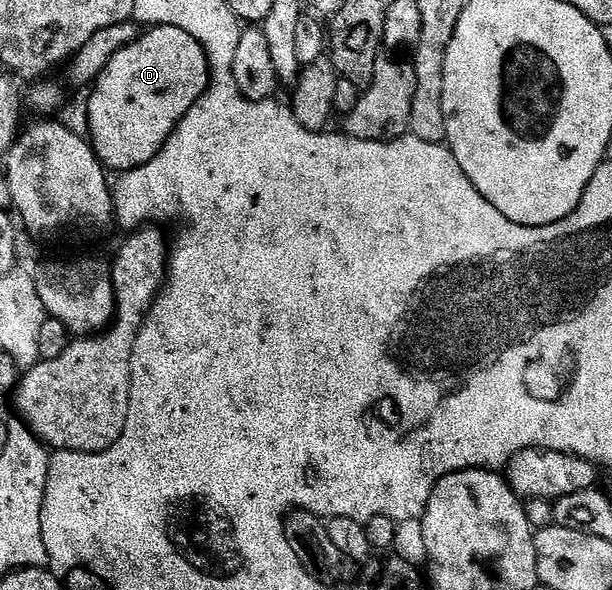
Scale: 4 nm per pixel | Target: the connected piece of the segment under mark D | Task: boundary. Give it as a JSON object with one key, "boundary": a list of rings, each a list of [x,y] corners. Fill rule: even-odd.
{"boundary":[[[150,27],[138,34],[137,40],[127,49],[119,49],[111,61],[107,61],[107,69],[92,84],[89,95],[89,131],[88,138],[93,144],[93,152],[110,172],[124,173],[141,167],[171,137],[171,133],[187,117],[191,105],[203,97],[209,87],[209,62],[205,51],[191,37],[191,33],[183,33],[178,27]]]}

